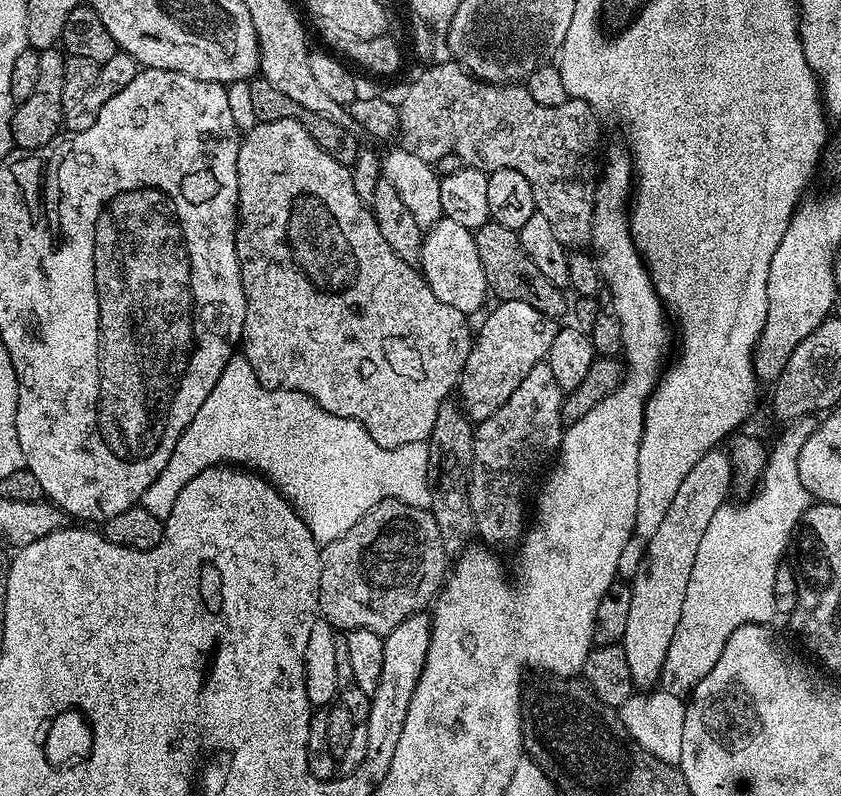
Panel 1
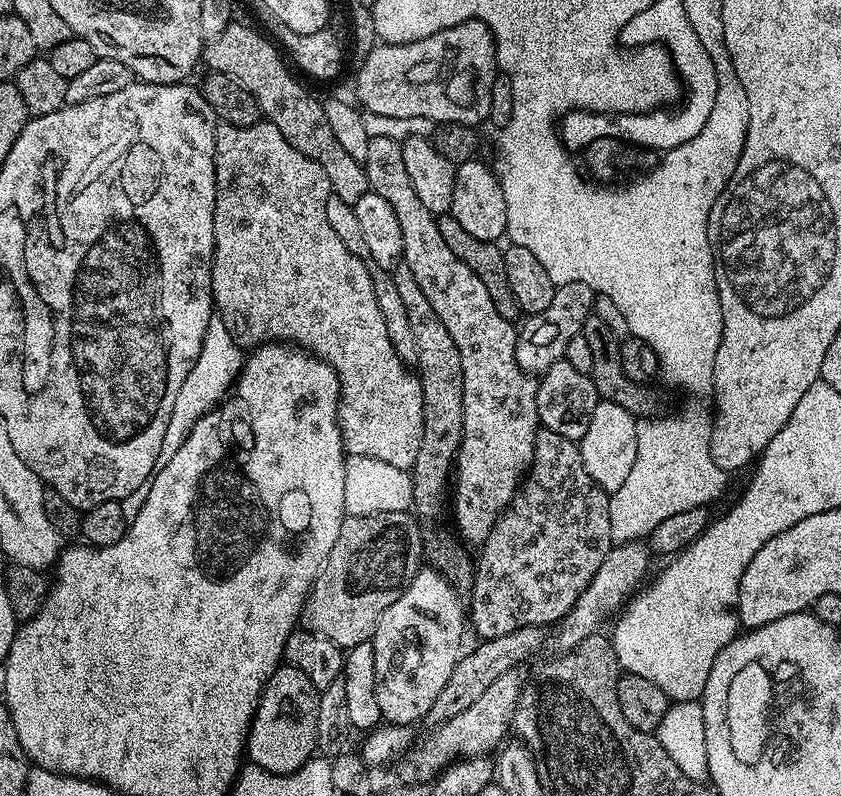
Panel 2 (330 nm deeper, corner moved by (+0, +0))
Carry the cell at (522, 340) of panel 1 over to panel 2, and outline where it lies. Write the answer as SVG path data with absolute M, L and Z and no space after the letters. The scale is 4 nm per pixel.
M566 282L557 287L554 302L542 314L528 316L516 333L516 361L529 374L542 374L554 362L564 359L564 351L570 340L581 335L584 323L594 312L594 293L586 282Z

